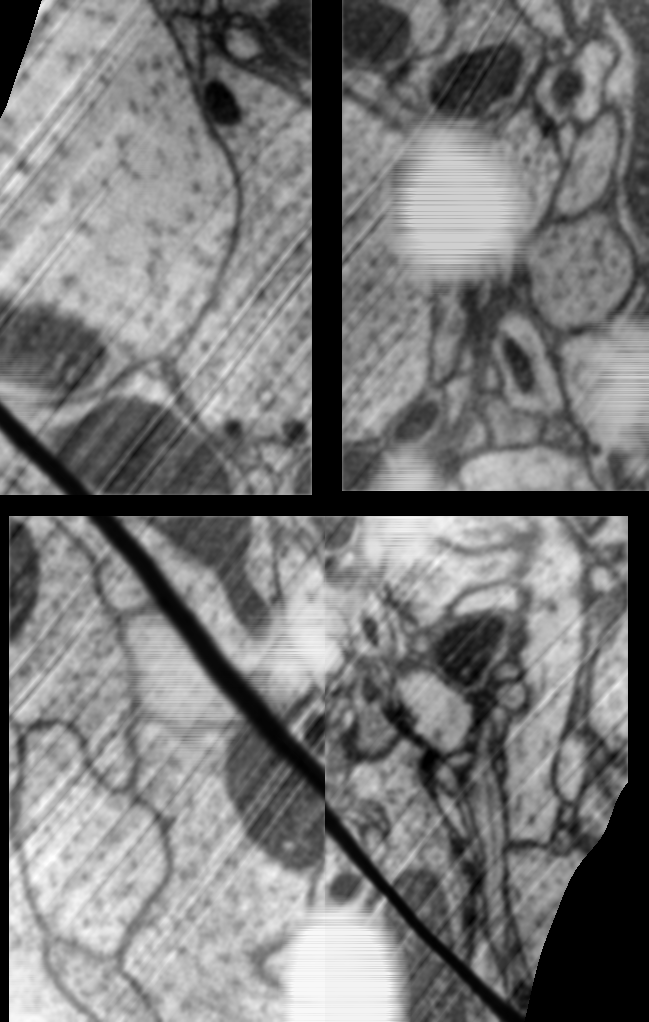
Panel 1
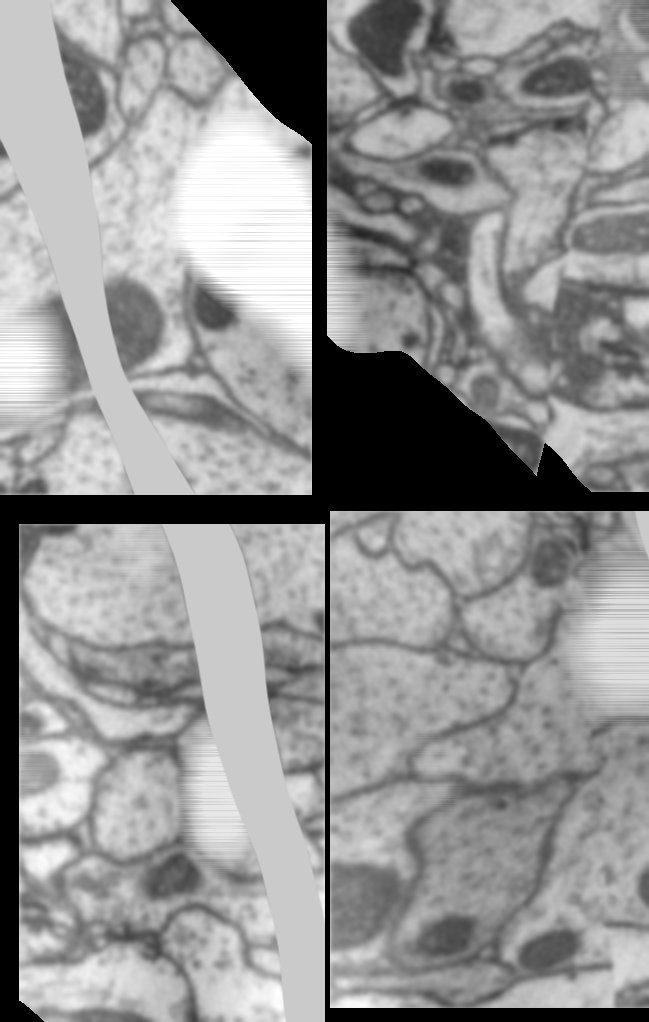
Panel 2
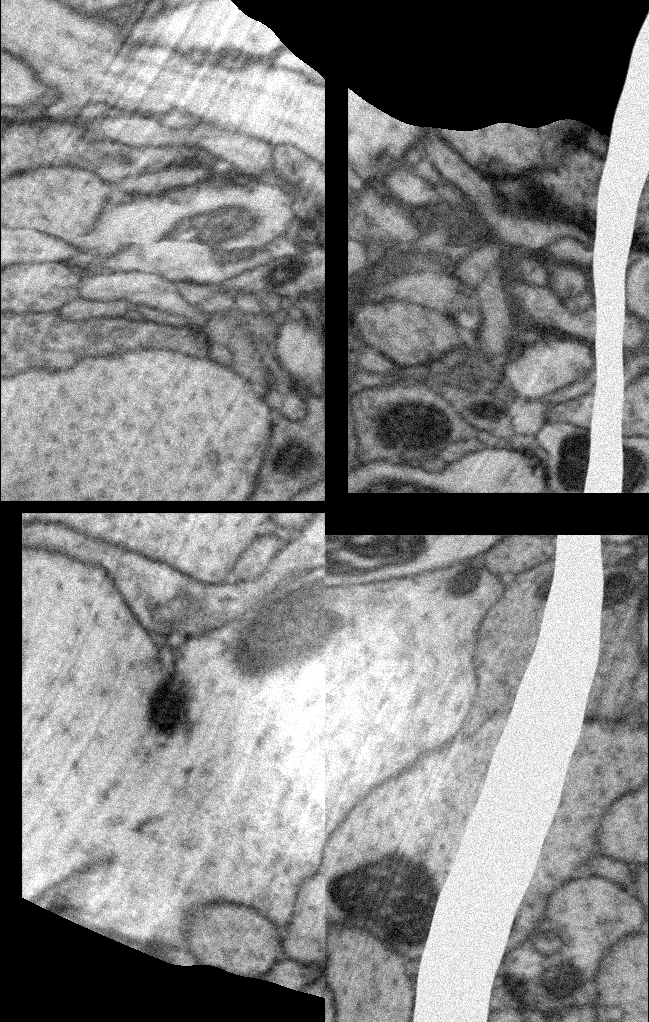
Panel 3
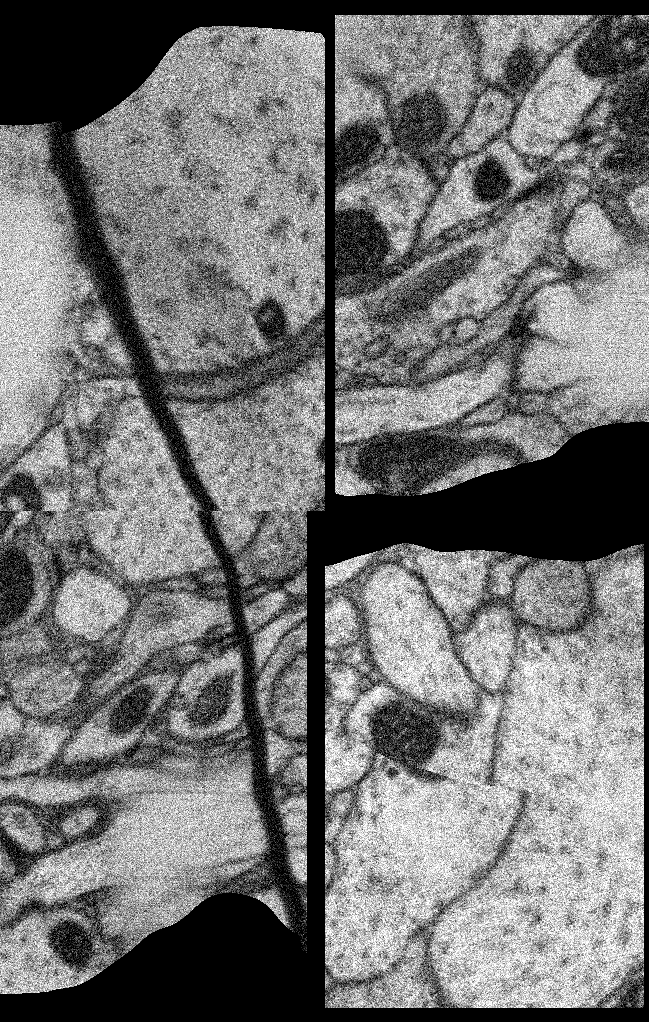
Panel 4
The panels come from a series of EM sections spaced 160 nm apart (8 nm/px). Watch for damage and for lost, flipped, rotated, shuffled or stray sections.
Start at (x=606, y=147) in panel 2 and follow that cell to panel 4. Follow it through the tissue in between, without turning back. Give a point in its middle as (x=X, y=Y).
(x=83, y=601)

